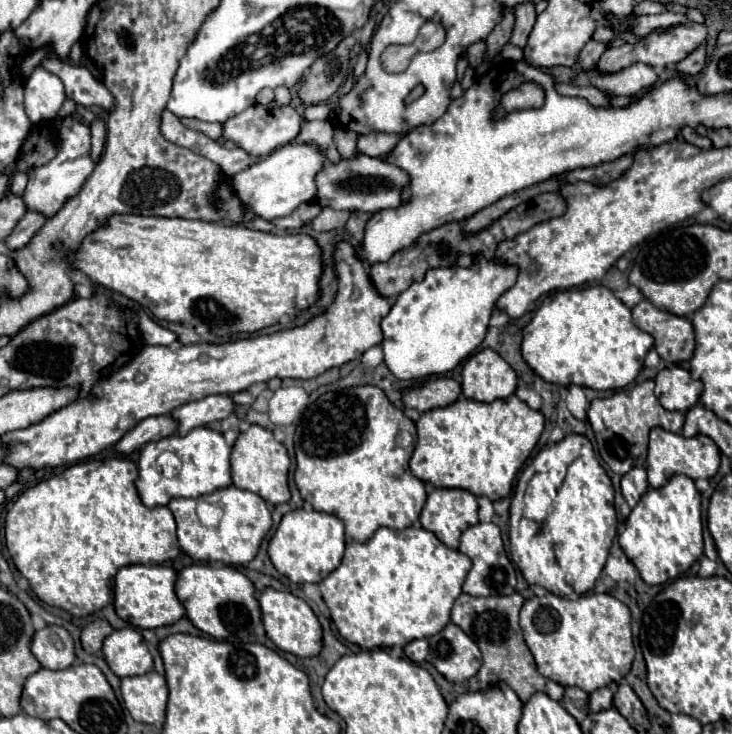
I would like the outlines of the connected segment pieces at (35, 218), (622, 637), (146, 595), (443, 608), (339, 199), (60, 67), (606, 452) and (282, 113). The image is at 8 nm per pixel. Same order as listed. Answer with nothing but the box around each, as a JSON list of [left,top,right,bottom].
[[6,211,46,251],[520,595,634,693],[114,565,186,629],[320,523,472,649],[316,153,410,213],[42,55,114,113],[588,381,684,475],[224,101,302,155]]

